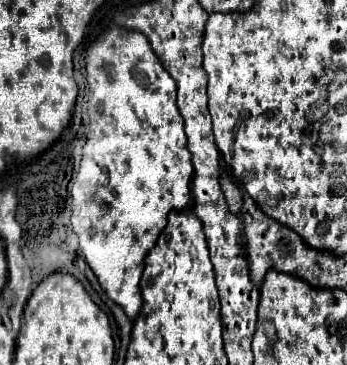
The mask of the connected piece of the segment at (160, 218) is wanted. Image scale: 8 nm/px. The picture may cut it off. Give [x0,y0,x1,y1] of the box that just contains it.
[72,27,192,319]

